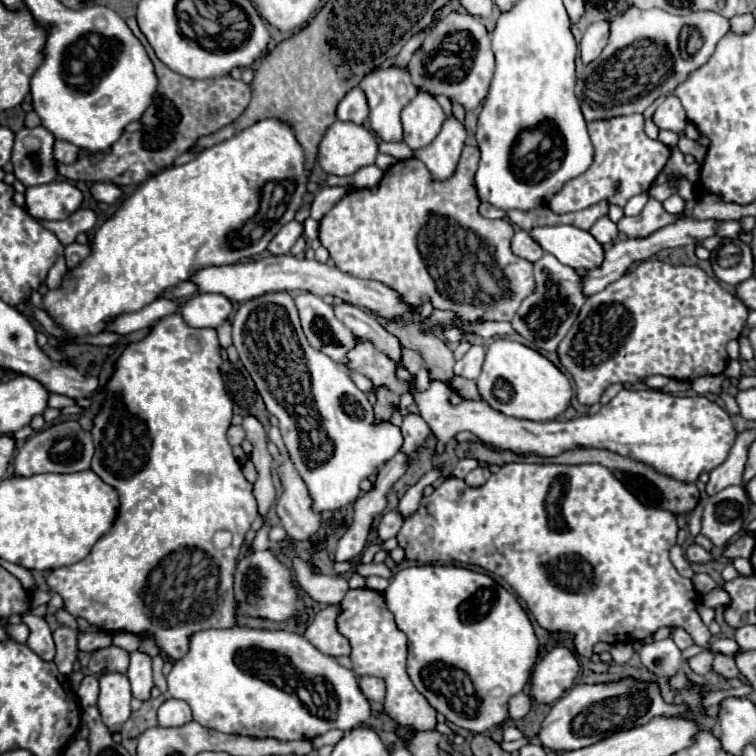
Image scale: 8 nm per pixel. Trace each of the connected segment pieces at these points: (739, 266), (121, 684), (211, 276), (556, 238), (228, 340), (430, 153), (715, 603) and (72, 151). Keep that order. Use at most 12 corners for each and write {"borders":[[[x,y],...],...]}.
{"borders":[[[740,239],[740,261],[734,267],[720,267],[712,259],[712,269],[722,283],[738,285],[752,277],[752,251]],[[126,673],[100,675],[98,709],[106,727],[130,717]],[[294,255],[202,267],[200,293],[334,295],[388,319],[410,309],[382,283]],[[574,225],[532,227],[530,237],[578,271],[602,263],[596,239]],[[230,321],[216,329],[220,345],[226,349],[232,345]],[[452,115],[430,145],[414,151],[434,179],[456,169],[464,123]],[[722,589],[710,591],[702,601],[708,607],[726,607],[728,593]],[[62,139],[54,141],[54,159],[72,163],[78,147]]]}

